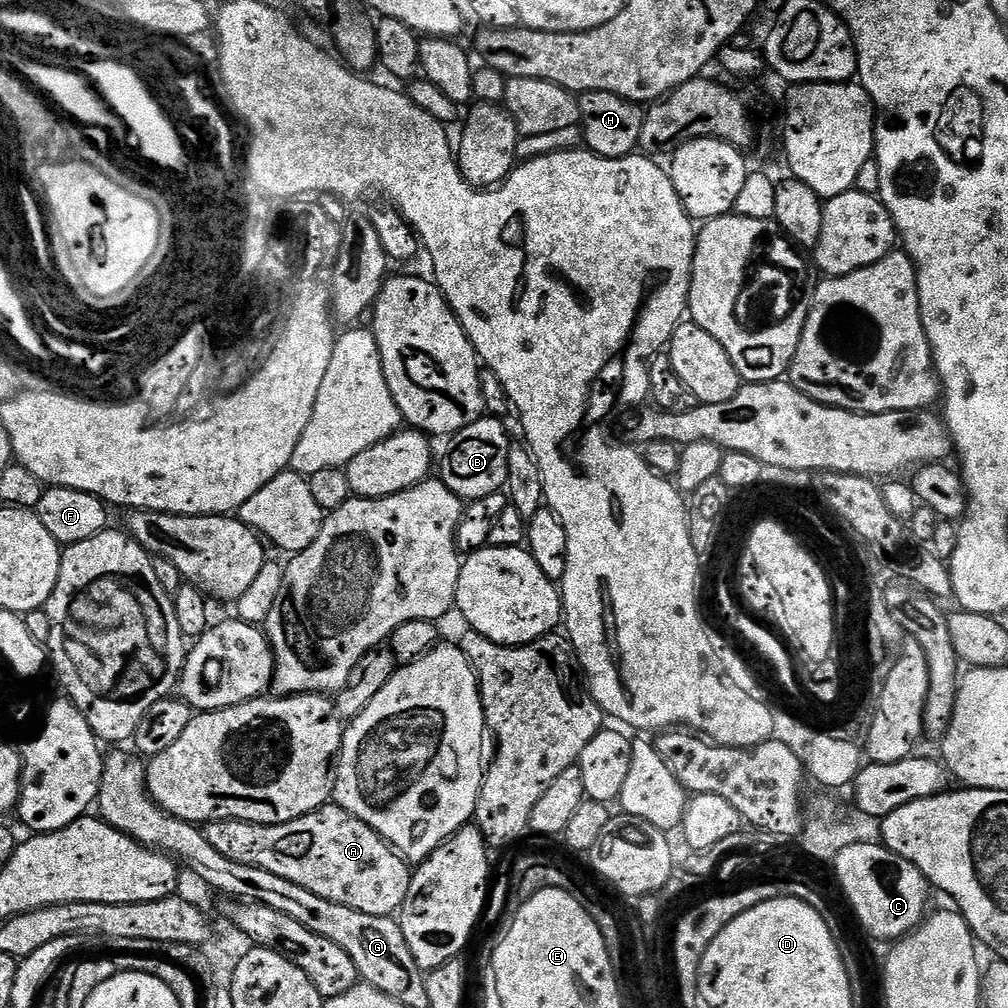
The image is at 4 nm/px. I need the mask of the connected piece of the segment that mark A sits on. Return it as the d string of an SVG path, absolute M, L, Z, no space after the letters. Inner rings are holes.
M329 802L314 810L311 819L328 819L328 832L319 832L305 818L285 824L251 824L241 820L214 820L203 825L204 837L218 850L239 864L257 864L278 878L290 878L294 886L306 886L310 894L362 910L362 914L395 917L410 891L413 869L391 844L354 814Z

